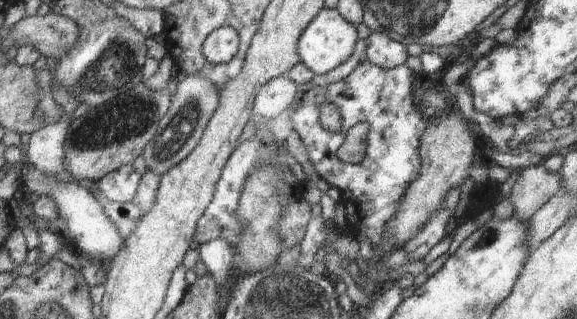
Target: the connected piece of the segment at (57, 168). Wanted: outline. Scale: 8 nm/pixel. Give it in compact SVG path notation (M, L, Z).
M67 118L45 125L23 138L22 147L28 162L39 172L57 175L63 170L64 142L70 122Z

